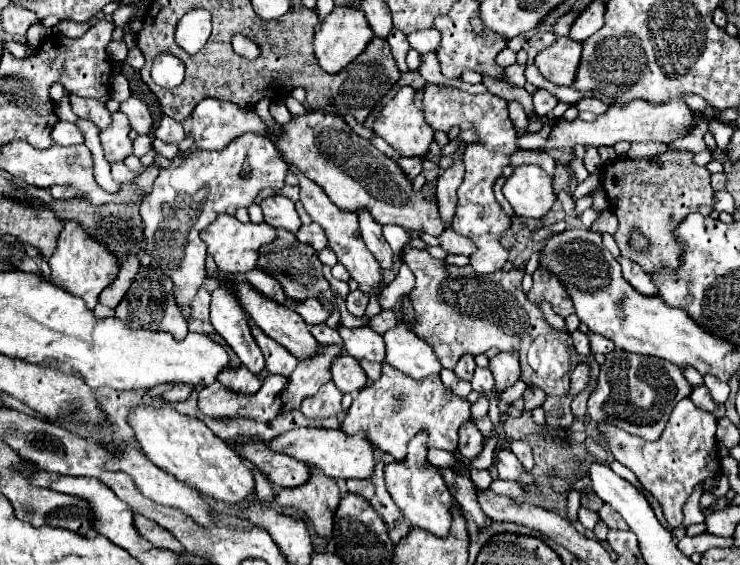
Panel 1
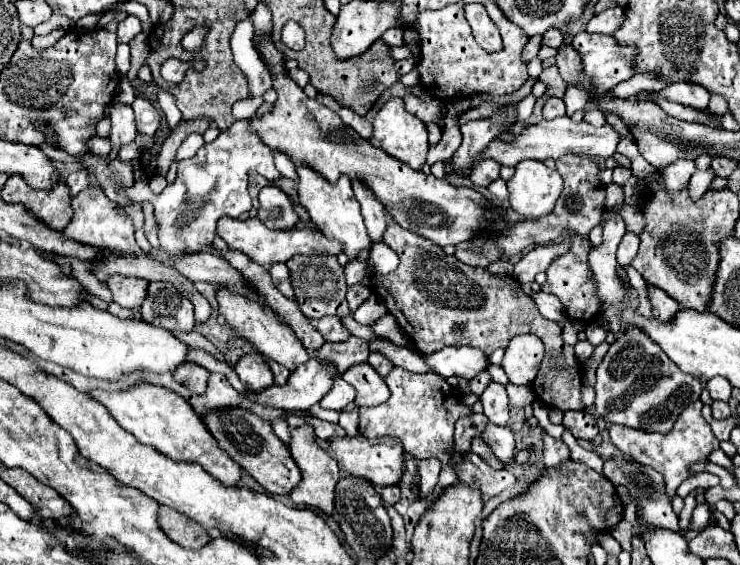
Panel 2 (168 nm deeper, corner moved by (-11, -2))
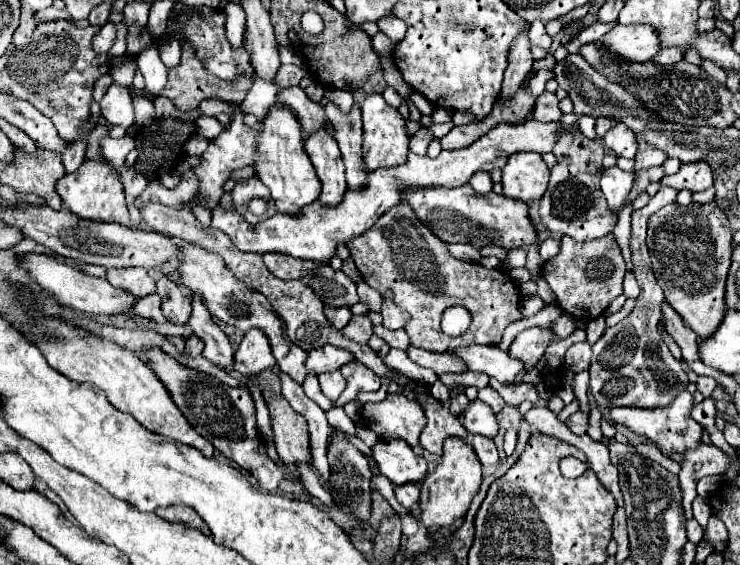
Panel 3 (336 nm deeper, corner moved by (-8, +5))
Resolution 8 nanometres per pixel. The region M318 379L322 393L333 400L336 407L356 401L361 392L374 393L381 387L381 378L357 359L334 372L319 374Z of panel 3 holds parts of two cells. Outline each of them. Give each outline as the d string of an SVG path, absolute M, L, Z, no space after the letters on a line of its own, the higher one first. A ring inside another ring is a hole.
M357 359L348 364L343 364L339 370L346 380L346 389L344 389L344 393L340 394L340 397L334 401L333 405L336 407L342 407L352 400L356 401L356 396L361 392L374 393L381 387L381 378L376 376L373 370L361 364Z
M340 370L319 374L318 379L322 393L330 400L336 401L346 389L346 380Z

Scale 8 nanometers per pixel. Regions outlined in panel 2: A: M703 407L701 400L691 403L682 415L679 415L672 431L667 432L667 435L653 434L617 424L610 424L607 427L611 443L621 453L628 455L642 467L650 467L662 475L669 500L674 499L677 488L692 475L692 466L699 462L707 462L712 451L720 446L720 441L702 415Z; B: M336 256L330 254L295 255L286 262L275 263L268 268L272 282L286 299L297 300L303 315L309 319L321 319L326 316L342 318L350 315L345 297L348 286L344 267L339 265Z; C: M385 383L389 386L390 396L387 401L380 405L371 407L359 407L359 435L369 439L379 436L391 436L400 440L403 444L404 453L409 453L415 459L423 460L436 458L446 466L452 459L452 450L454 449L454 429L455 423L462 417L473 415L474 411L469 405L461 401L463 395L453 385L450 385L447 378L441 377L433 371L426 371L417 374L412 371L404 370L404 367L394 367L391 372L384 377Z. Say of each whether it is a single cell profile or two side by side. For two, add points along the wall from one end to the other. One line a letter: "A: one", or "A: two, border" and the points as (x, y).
A: one
B: two, border (286, 262), (290, 281), (294, 299)
C: one

